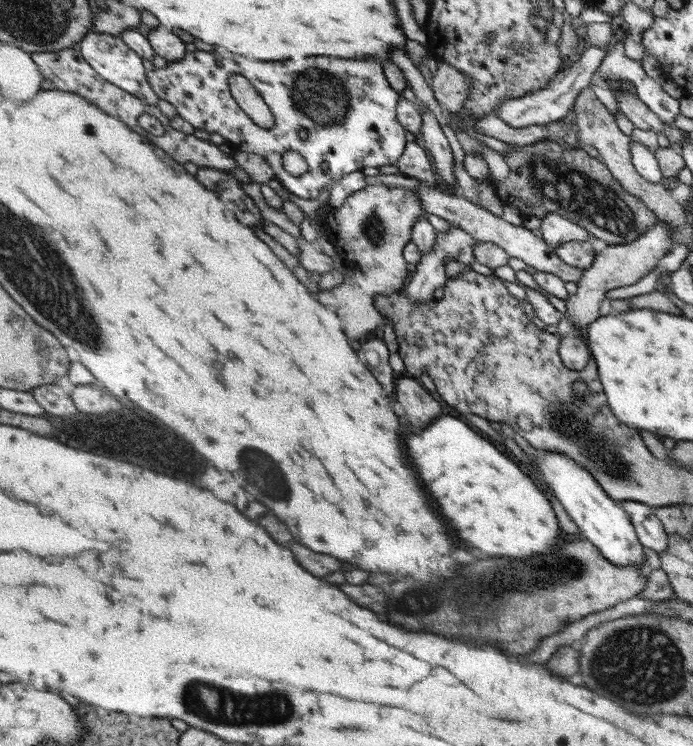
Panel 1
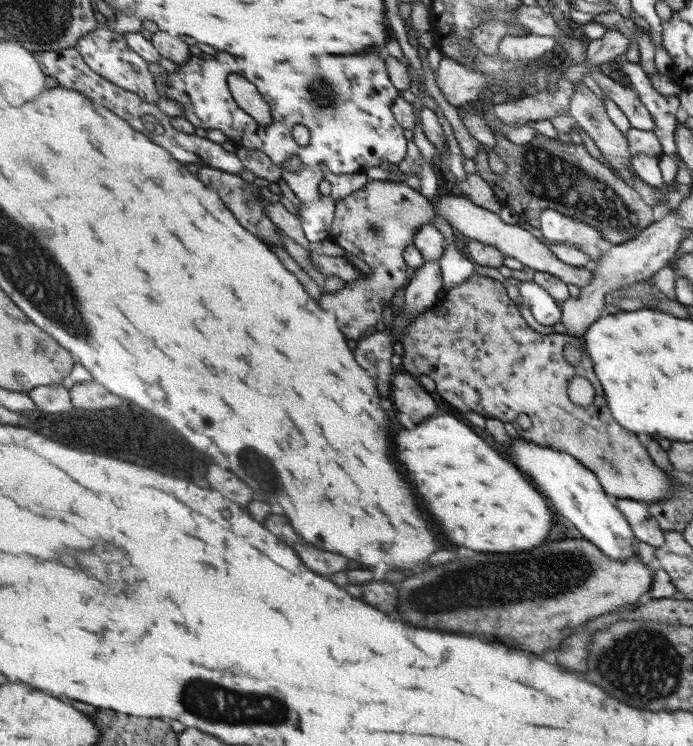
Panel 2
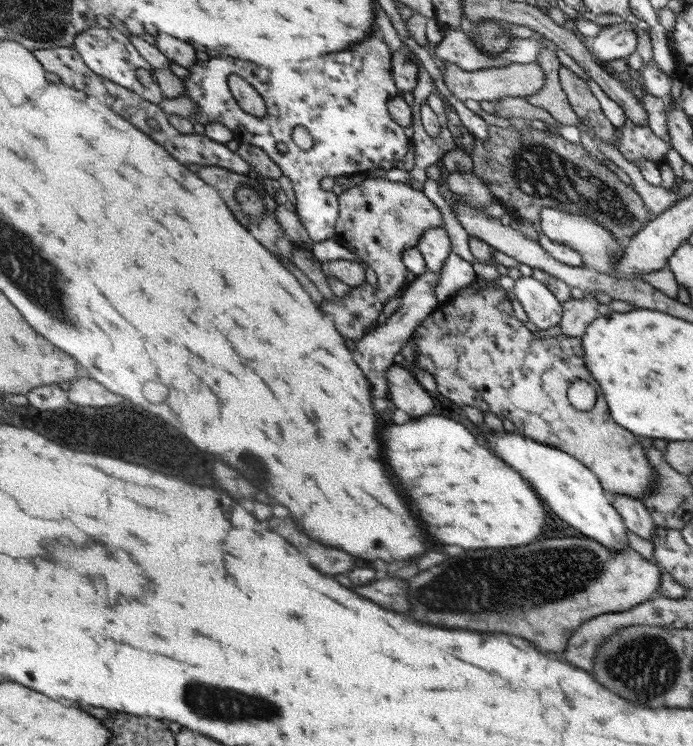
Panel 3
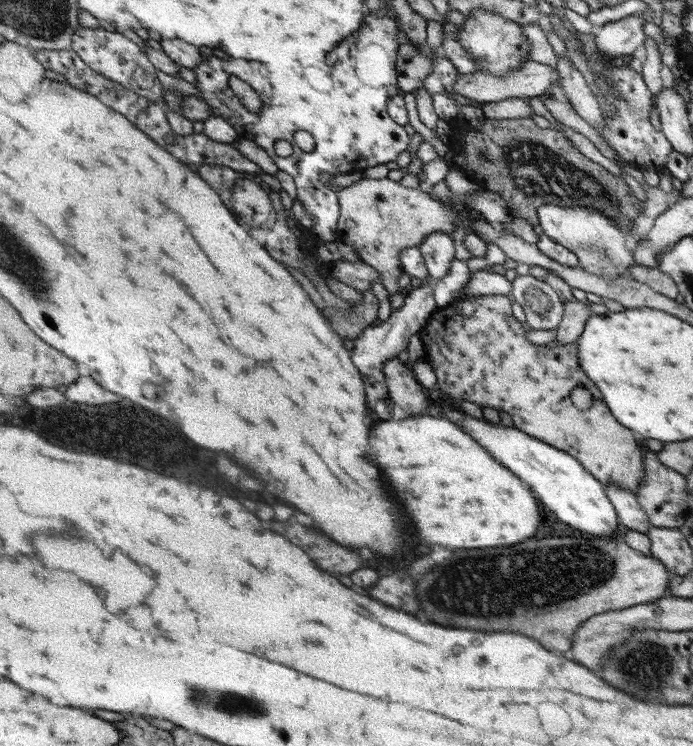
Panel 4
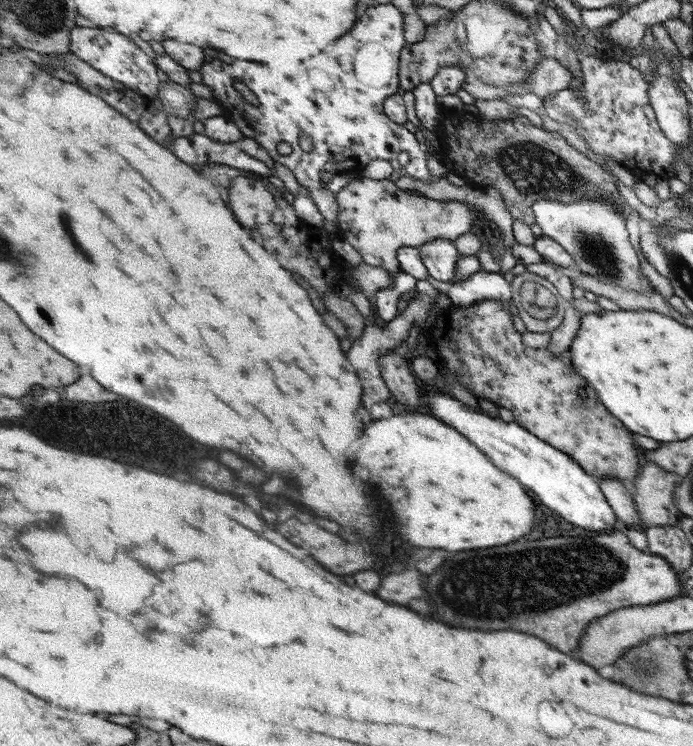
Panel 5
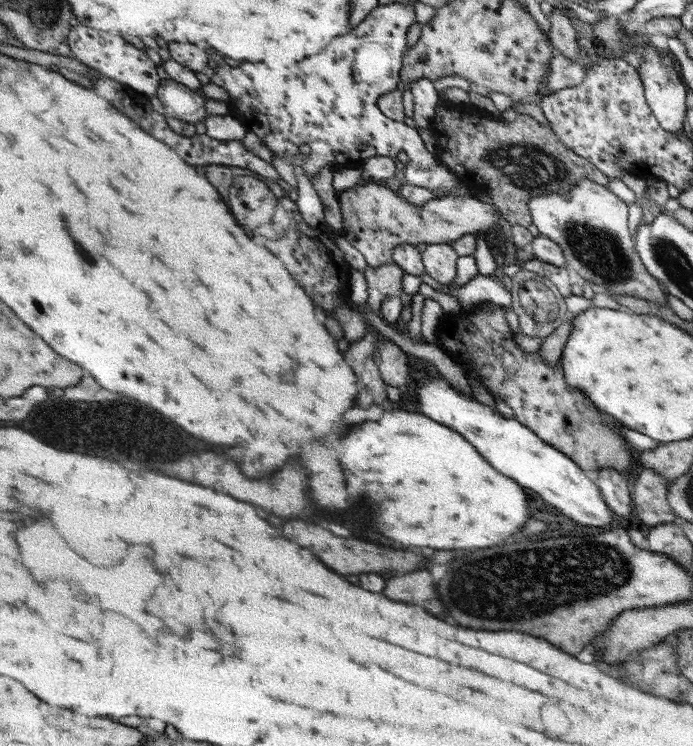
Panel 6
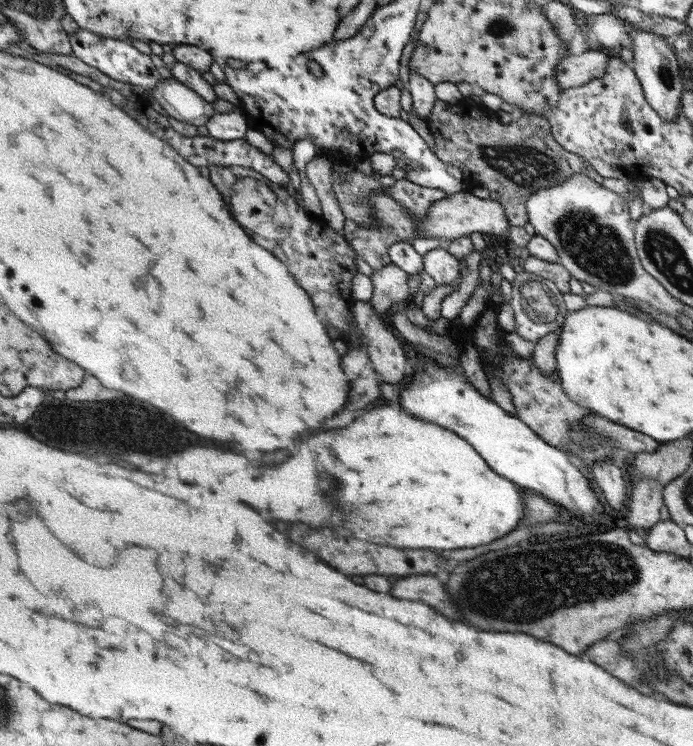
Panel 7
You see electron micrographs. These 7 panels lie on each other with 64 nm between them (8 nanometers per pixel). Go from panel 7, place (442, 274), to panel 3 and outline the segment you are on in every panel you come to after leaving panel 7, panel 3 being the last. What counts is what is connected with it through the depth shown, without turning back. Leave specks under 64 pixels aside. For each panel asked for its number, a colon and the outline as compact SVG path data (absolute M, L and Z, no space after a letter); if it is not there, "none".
3: M431 228L429 232L425 232L425 236L421 236L421 244L417 244L429 264L431 270L435 272L443 272L445 260L451 256L451 240L445 228Z
4: M435 232L419 246L433 278L445 278L455 260L455 242L449 232Z
5: M437 236L437 240L421 246L421 256L431 272L433 278L447 282L457 276L457 260L459 260L459 248L457 242L451 242L449 238Z
6: M427 244L423 248L423 260L427 266L427 274L437 278L443 284L451 284L457 278L457 260L459 252L449 244Z

